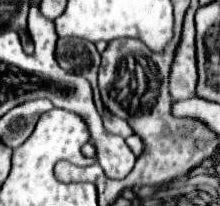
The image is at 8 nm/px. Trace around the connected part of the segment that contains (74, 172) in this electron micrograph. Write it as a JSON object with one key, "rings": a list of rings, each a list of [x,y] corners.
{"rings":[[[60,161],[56,165],[56,177],[60,181],[66,181],[66,183],[72,183],[72,181],[90,181],[90,175],[96,173],[96,171],[92,171],[94,167],[102,169],[98,163],[90,165],[90,167],[76,167],[76,165],[70,165],[66,161]]]}

